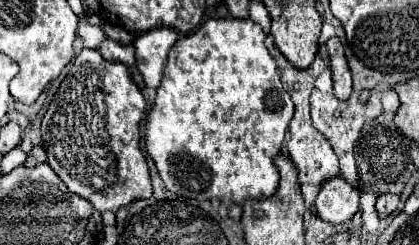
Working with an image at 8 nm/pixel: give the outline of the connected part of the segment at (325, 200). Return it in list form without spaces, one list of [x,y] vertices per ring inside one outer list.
[[[335,176],[321,184],[315,206],[323,220],[331,224],[343,224],[351,220],[361,208],[361,196],[365,194],[363,186],[351,186],[345,178]]]

